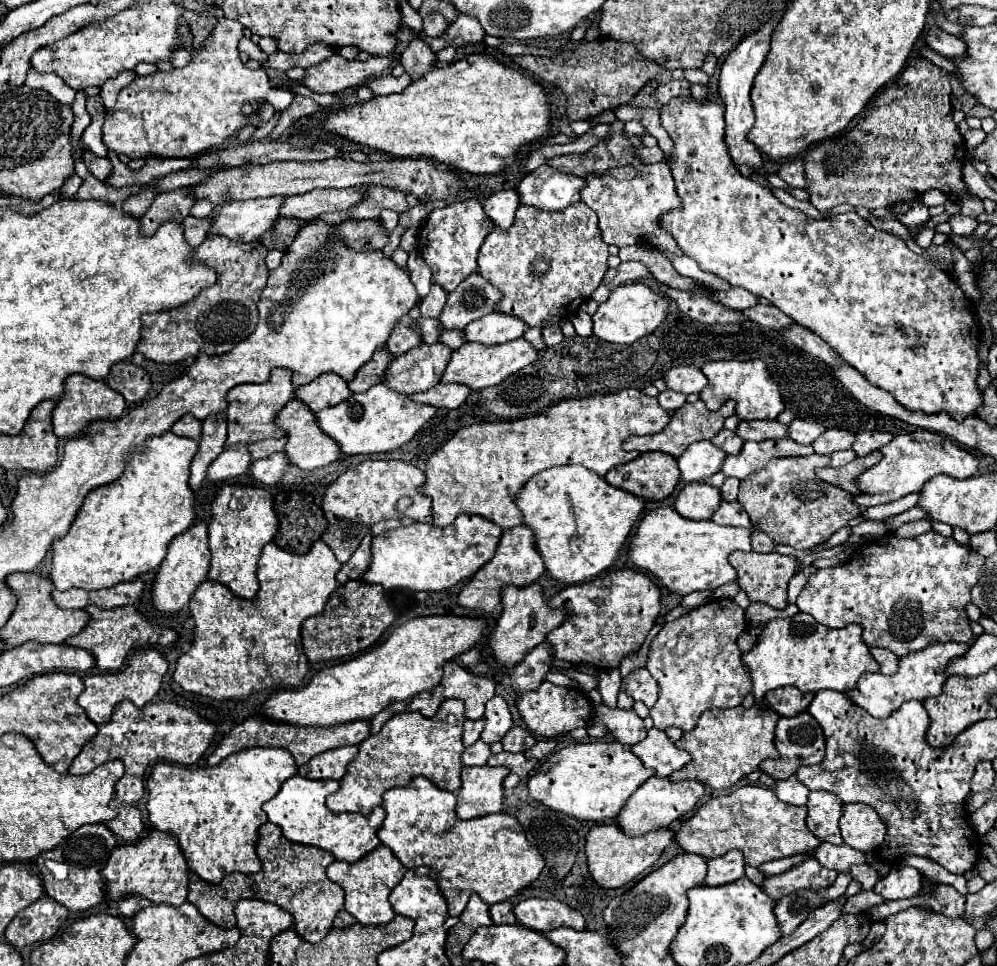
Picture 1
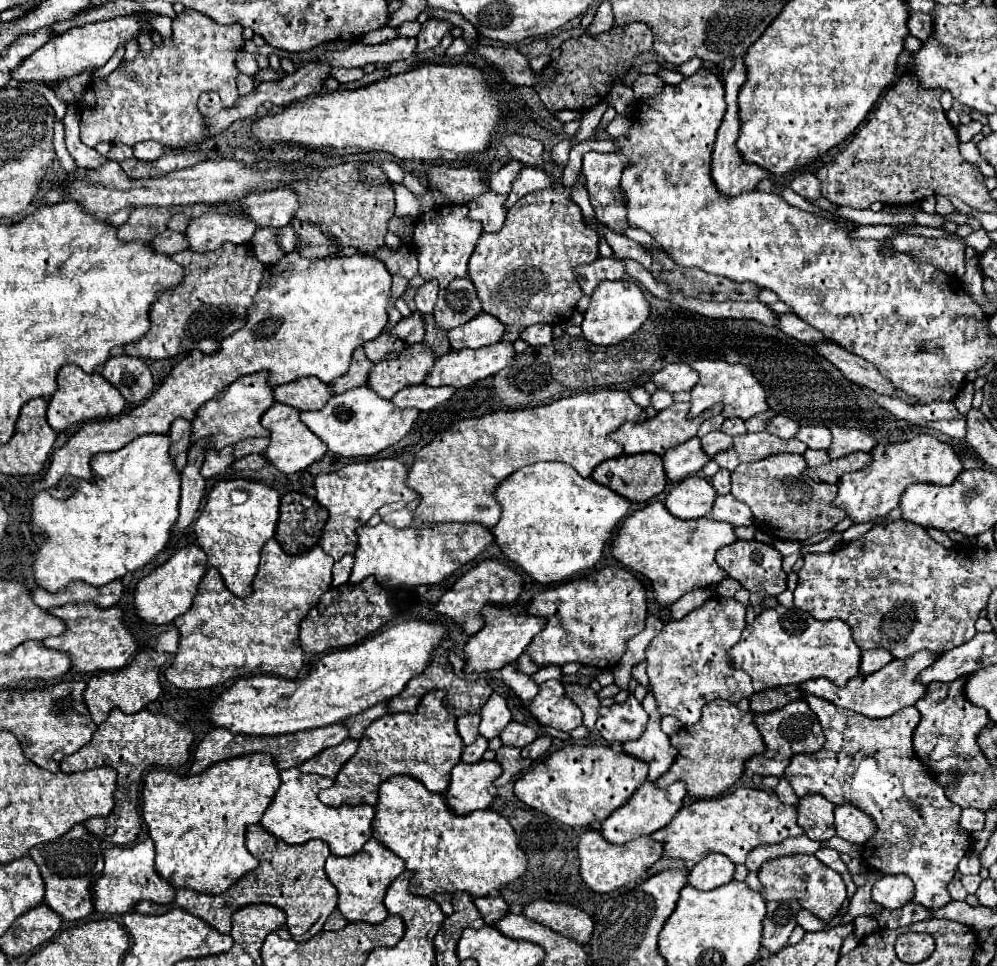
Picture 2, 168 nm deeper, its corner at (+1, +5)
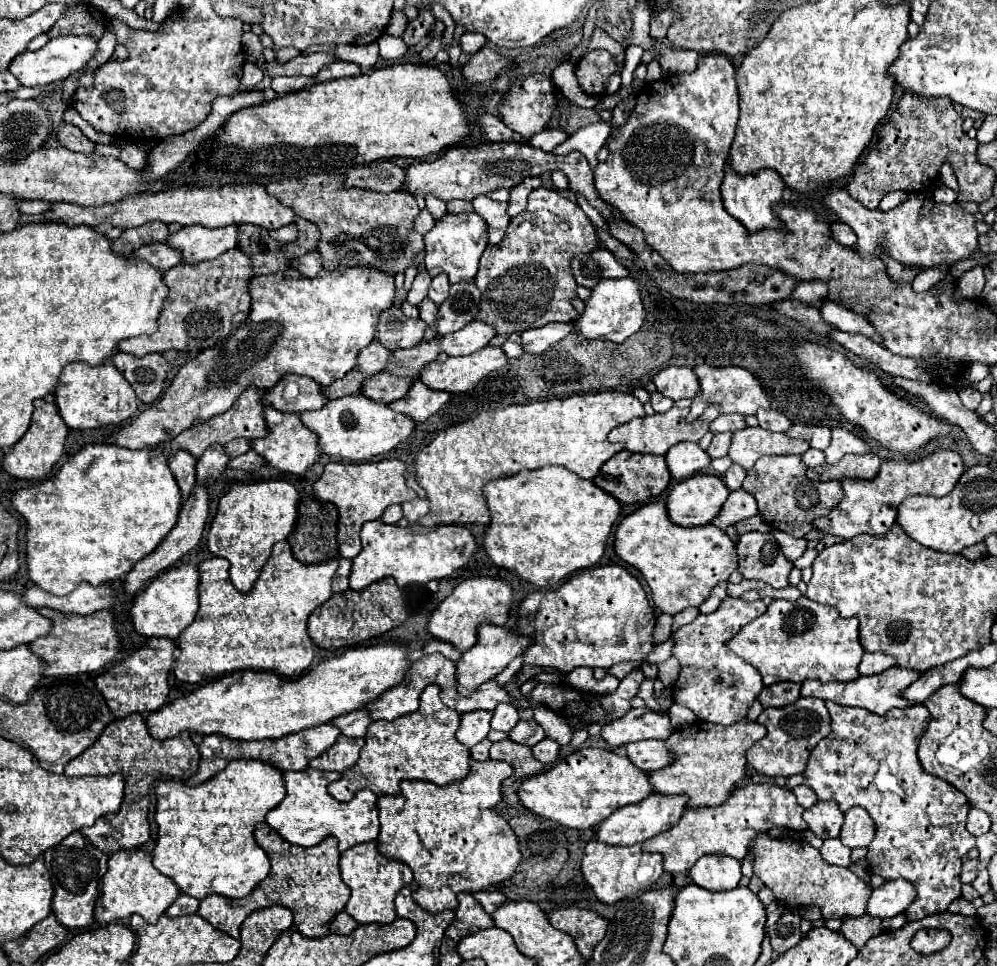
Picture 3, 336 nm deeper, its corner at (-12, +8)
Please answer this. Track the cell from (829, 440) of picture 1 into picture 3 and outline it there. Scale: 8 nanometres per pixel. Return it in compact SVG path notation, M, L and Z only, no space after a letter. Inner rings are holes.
M795 424L787 434L791 434L791 438L801 438L807 440L811 444L811 448L817 450L825 450L831 442L831 430L825 426L805 426L805 424Z

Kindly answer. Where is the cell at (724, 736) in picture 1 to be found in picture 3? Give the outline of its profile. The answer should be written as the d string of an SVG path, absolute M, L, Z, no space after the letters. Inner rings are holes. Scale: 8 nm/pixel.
M743 718L729 726L695 722L691 726L679 728L667 738L667 744L675 750L677 760L663 770L651 772L649 780L661 794L687 794L691 808L719 806L729 798L735 784L741 782L747 774L745 752L765 734L765 726L749 718Z

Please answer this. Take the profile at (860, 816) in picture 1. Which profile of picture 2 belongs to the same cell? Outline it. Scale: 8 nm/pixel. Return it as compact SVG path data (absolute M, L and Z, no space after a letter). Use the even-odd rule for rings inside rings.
M840 805L834 809L834 815L834 829L840 839L862 845L874 835L874 823L870 823L870 819L866 819L866 813L854 805Z

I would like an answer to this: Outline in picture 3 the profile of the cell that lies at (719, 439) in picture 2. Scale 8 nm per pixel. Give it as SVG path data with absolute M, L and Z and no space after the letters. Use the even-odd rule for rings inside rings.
M721 432L721 434L715 434L713 436L713 442L711 446L707 448L707 454L711 458L721 458L721 456L727 456L727 450L731 446L731 432Z

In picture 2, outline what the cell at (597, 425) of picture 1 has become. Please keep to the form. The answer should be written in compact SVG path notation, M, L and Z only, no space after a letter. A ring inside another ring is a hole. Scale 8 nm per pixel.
M600 389L590 393L580 393L574 397L558 399L548 405L524 407L524 409L498 409L494 413L462 419L450 431L436 435L428 445L424 445L408 471L406 485L420 495L420 505L414 515L422 517L424 525L432 523L478 523L484 527L494 527L500 517L500 505L494 501L494 489L500 481L504 481L514 471L538 463L538 461L560 461L572 465L580 477L590 477L596 465L606 459L620 457L622 447L616 441L608 439L608 435L618 429L622 423L642 423L646 421L646 411L638 407L626 391L616 389Z

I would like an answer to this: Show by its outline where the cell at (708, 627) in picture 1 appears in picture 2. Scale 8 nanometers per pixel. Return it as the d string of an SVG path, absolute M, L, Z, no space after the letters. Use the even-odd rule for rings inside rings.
M718 597L708 599L680 621L664 623L662 631L646 649L648 677L662 715L674 715L682 725L694 725L700 721L702 707L714 699L738 703L740 699L752 697L754 689L750 677L744 671L734 669L724 655L734 643L738 643L744 627L746 607L736 599Z

